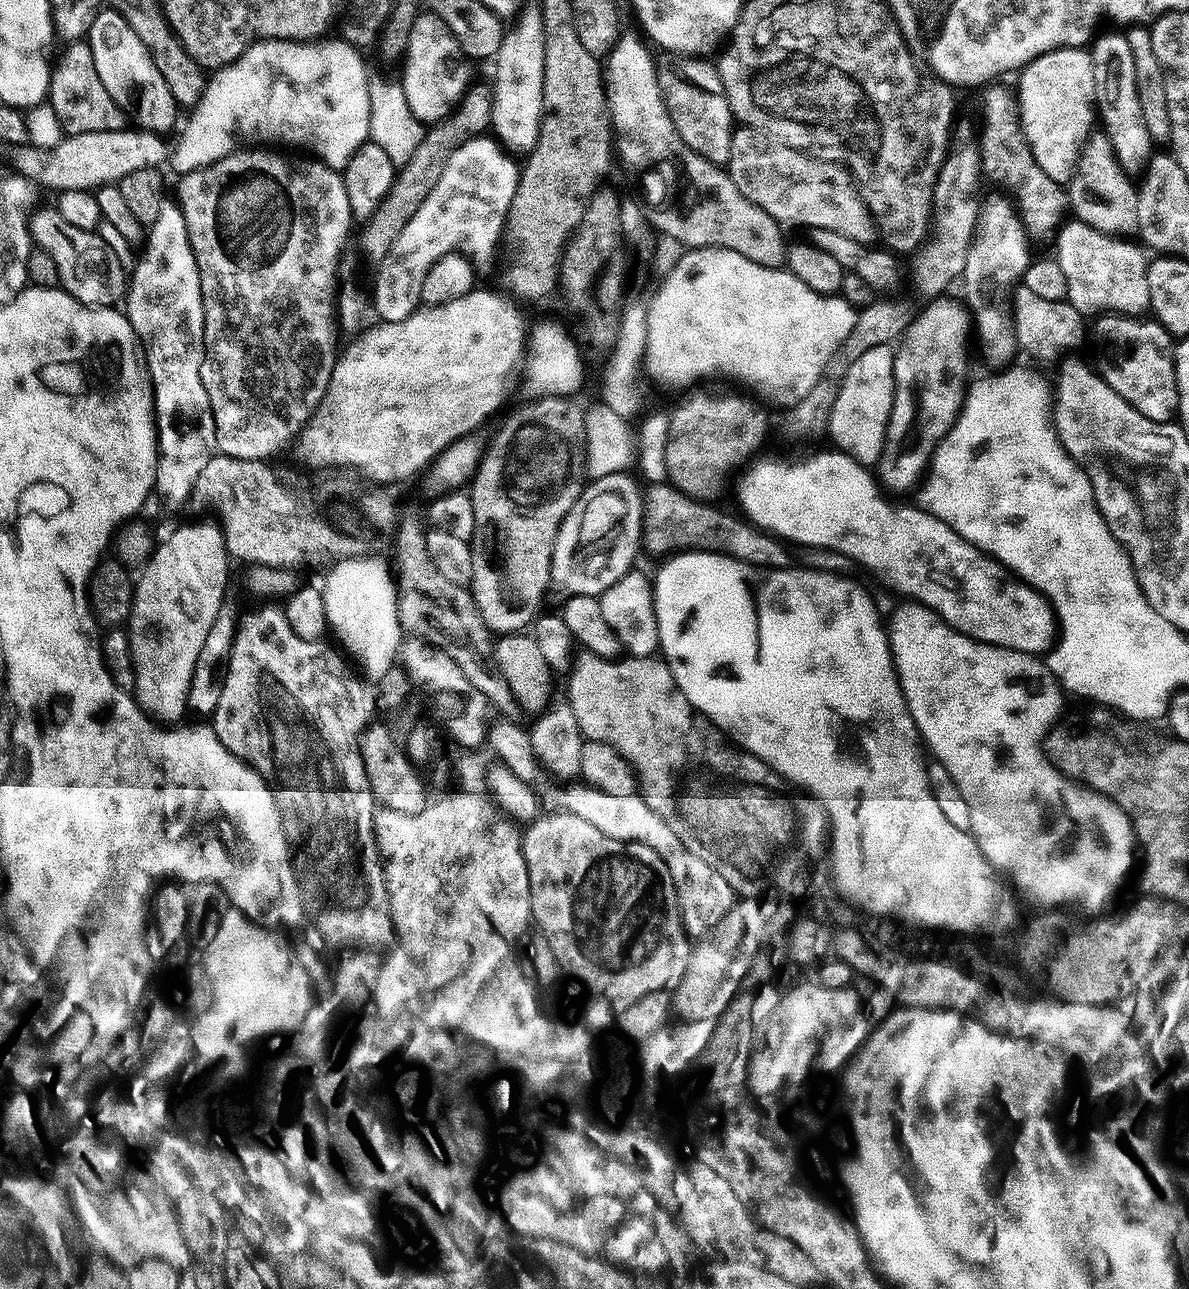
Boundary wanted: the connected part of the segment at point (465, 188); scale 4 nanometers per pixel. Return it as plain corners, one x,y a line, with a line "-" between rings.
487,135
477,136
467,140
461,148
454,150
450,154
450,162
446,162
446,170
442,170
442,178
438,178
438,186
430,190
426,202
418,206
417,212
406,222
402,234
390,246
384,260
379,261
376,272
376,304
374,300
374,312
380,315
379,319
385,324
390,322
402,322
410,318
410,314
421,307
422,282
426,282
426,274
443,256
451,256
457,250
464,250
468,243
476,236
476,258
475,263
488,264
492,260
492,255
496,252
496,247
500,244
500,235
510,220
512,203
518,190
520,182
521,165
515,164
509,153
495,139

